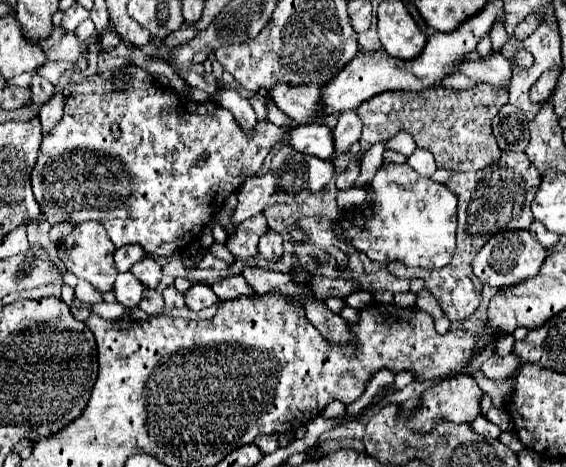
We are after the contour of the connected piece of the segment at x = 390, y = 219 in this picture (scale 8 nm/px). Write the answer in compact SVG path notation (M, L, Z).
M382 164L370 184L370 196L368 202L362 206L356 206L356 218L354 224L340 224L336 230L338 238L344 238L350 242L352 248L366 252L366 256L374 262L386 264L386 262L402 262L406 266L418 266L418 268L442 268L452 260L454 256L454 232L456 232L456 194L452 194L444 184L434 182L432 178L422 178L414 168L408 164Z

